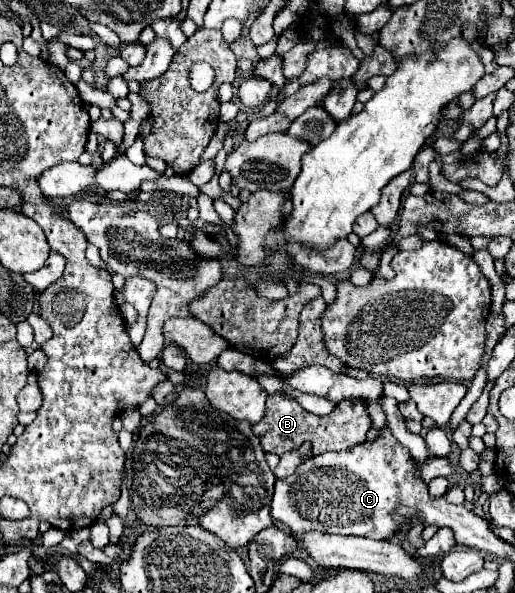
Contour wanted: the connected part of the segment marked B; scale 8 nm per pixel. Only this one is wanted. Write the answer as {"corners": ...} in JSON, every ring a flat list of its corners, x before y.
{"corners":[[268,395,266,415,262,417,260,423,252,425,252,431,254,435,260,437,262,449,266,453,276,453,278,457,282,457,284,453,298,449,304,441,310,441,312,451,308,459,326,451,342,451,342,449,360,445,366,441,368,429,370,429,370,417,364,407,364,399,358,399,358,401,344,399,338,403,338,407,330,415,318,417,304,411,292,397,286,397,286,395]]}

